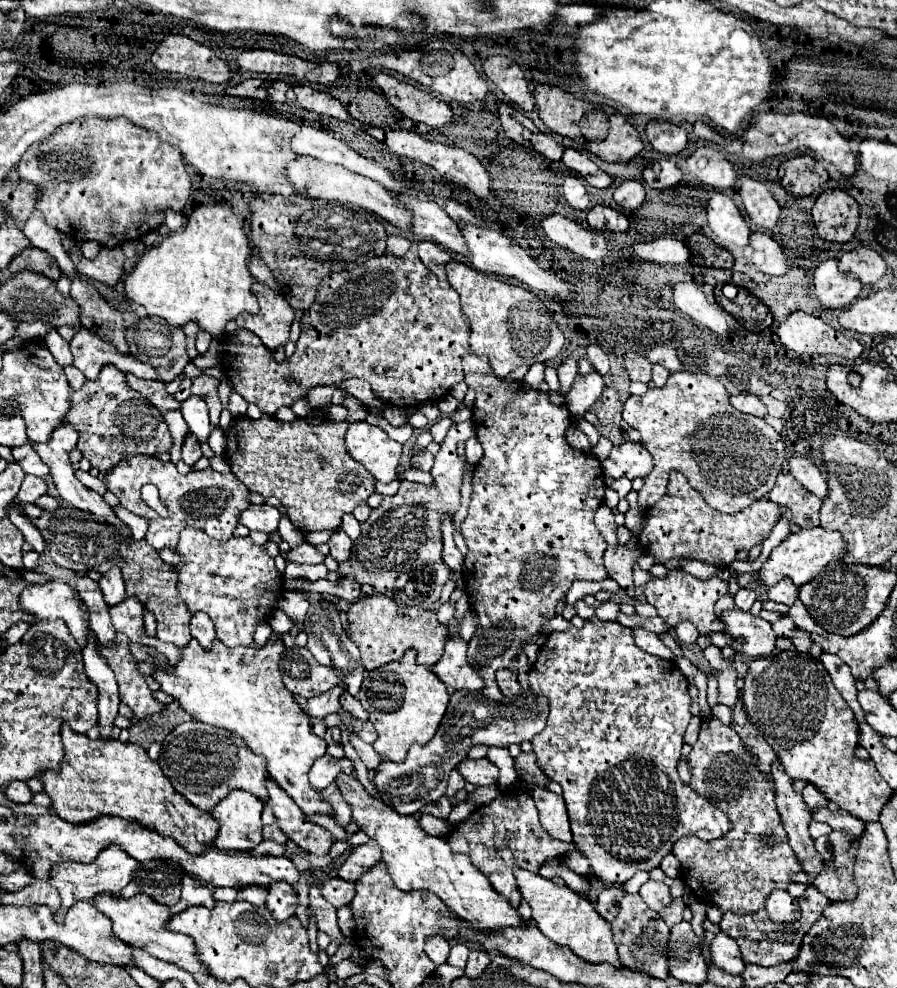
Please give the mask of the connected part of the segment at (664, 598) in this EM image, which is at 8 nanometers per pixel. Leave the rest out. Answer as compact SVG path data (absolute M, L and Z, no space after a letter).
M669 570L667 578L651 578L649 584L643 588L645 598L651 606L657 608L657 614L671 626L677 626L679 622L687 620L695 624L699 634L711 634L711 632L723 632L723 622L715 616L713 606L715 602L727 592L727 582L719 576L711 576L707 580L699 580L683 570Z

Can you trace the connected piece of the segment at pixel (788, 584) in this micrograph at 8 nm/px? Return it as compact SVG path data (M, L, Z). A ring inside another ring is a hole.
M783 578L783 580L777 582L773 588L769 588L767 594L769 594L769 600L791 606L791 604L797 600L797 586L795 586L791 580Z

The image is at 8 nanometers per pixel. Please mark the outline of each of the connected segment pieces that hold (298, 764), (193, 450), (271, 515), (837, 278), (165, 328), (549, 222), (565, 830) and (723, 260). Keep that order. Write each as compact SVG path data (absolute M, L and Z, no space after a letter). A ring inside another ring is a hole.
M191 640L185 648L183 648L183 658L177 662L173 672L163 672L157 670L153 674L153 678L161 684L161 690L171 694L187 714L191 714L193 718L197 718L199 722L211 724L211 726L219 726L231 732L237 732L255 754L261 754L267 758L267 766L269 766L269 774L271 778L297 802L297 806L305 812L305 814L325 814L325 816L333 816L331 812L331 804L327 804L327 800L321 798L321 794L317 790L311 788L309 784L309 770L311 764L323 756L327 752L327 742L321 740L319 736L315 736L309 728L309 716L305 716L299 708L299 704L293 700L293 694L285 690L283 682L281 682L281 672L279 672L279 656L285 650L283 642L267 642L261 650L249 646L235 646L235 648L227 648L223 646L219 640L215 640L211 650L203 650L197 640Z
M189 434L187 440L185 440L185 444L183 444L183 462L187 466L193 466L201 456L203 454L201 454L201 446L199 446L197 436L195 434Z
M251 504L245 512L239 514L239 524L247 526L249 530L261 530L265 534L277 532L279 520L281 520L279 510L273 506L267 506L267 504L263 504L263 506Z
M825 260L815 268L815 294L825 308L849 306L861 288L863 284L859 280L839 272L837 260Z
M143 318L143 320L139 320L137 324L127 328L125 338L127 338L127 344L129 344L129 354L139 358L139 360L151 362L165 382L175 380L183 372L183 368L191 362L189 356L187 356L187 350L185 350L183 328L171 326L163 318Z
M559 214L547 216L543 220L543 230L555 244L573 250L581 258L599 260L607 254L607 240L597 230L587 230L569 218Z
M533 788L531 796L539 810L541 826L557 840L573 842L573 834L569 828L569 816L565 810L565 802L561 796L553 794L547 788Z
M695 234L691 238L691 258L689 262L693 264L701 264L701 266L709 266L709 268L731 268L735 258L733 254L719 246L717 242L713 242L711 238L707 236L701 236L701 234Z

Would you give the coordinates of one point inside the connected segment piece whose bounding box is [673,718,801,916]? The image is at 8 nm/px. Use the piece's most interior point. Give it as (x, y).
(737, 872)

